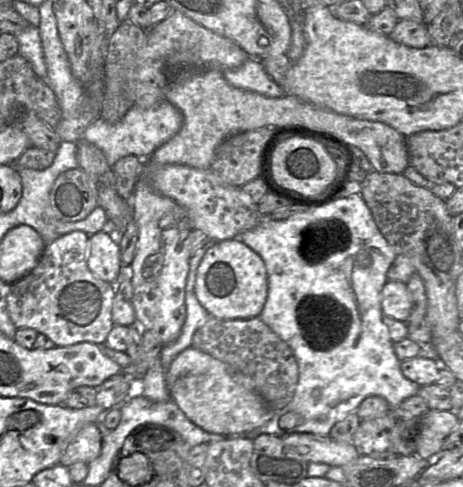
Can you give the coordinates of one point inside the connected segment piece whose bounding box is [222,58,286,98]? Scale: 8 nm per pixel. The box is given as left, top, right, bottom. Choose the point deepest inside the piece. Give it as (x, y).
(251, 75)

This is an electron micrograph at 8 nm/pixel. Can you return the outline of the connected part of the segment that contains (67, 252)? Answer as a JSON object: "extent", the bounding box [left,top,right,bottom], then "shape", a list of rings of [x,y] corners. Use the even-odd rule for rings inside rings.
{"extent":[7,231,115,347],"shape":[[[81,231],[67,233],[47,244],[36,267],[11,284],[7,308],[17,329],[32,328],[49,337],[56,347],[89,342],[105,344],[114,326],[112,304],[115,283],[97,278],[87,265],[89,235]]]}

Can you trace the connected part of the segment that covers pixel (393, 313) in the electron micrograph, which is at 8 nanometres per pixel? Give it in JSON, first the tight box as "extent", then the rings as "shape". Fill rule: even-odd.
{"extent":[381,281,411,322],"shape":[[[387,281],[382,289],[381,309],[384,315],[406,322],[411,314],[411,296],[406,283]]]}

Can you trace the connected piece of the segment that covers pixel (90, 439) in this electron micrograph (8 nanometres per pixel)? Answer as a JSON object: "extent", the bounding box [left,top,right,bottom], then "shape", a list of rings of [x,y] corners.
{"extent":[59,424,102,467],"shape":[[[95,424],[85,425],[63,452],[59,464],[69,467],[74,463],[90,463],[96,459],[102,448],[102,435]]]}

